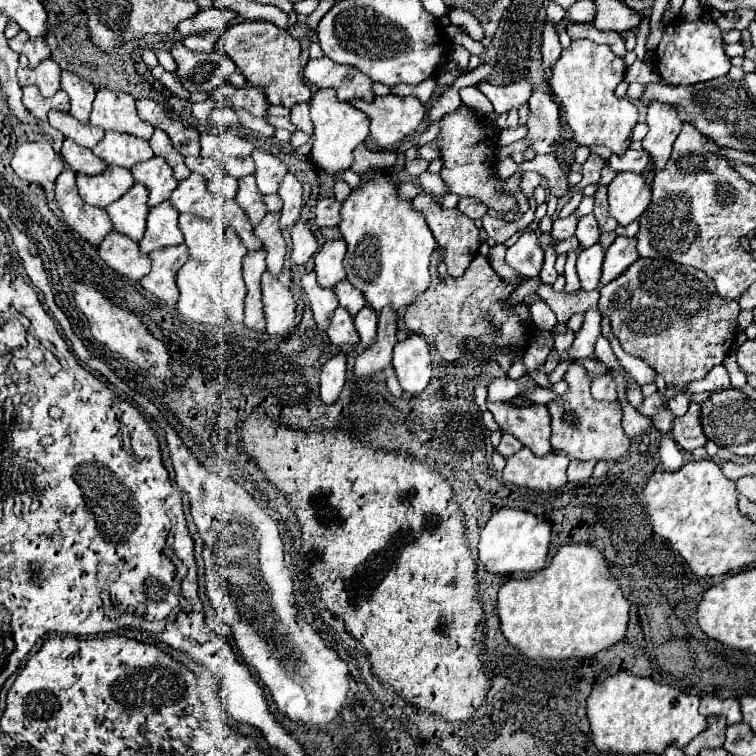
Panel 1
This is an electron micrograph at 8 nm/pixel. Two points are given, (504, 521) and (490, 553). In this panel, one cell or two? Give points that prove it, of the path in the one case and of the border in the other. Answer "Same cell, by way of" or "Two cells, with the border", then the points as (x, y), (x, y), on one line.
Same cell, by way of (504, 537)

